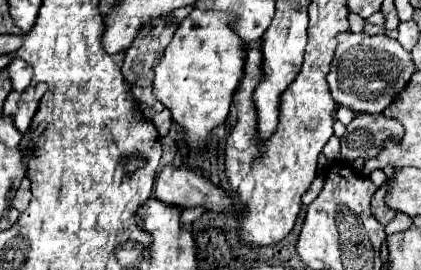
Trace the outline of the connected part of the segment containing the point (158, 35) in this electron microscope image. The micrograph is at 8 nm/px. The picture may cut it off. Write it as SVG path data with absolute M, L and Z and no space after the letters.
M165 18L155 20L133 40L133 46L125 54L125 62L123 62L123 78L129 84L129 92L137 102L147 104L155 112L165 110L165 106L157 102L157 98L151 92L153 64L161 56L163 48L169 44L175 28L177 28L175 24L167 26Z

